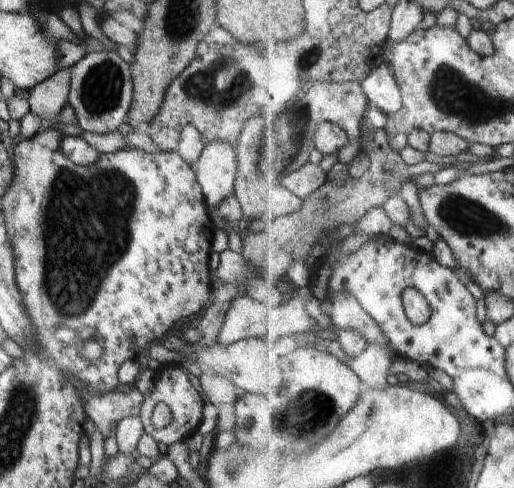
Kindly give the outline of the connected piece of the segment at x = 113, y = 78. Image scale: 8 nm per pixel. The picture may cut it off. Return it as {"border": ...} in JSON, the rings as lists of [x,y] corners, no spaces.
{"border":[[[88,50],[72,67],[68,101],[73,107],[77,124],[84,131],[95,134],[112,133],[127,125],[128,111],[134,101],[134,83],[129,63],[122,60],[116,51]]]}

